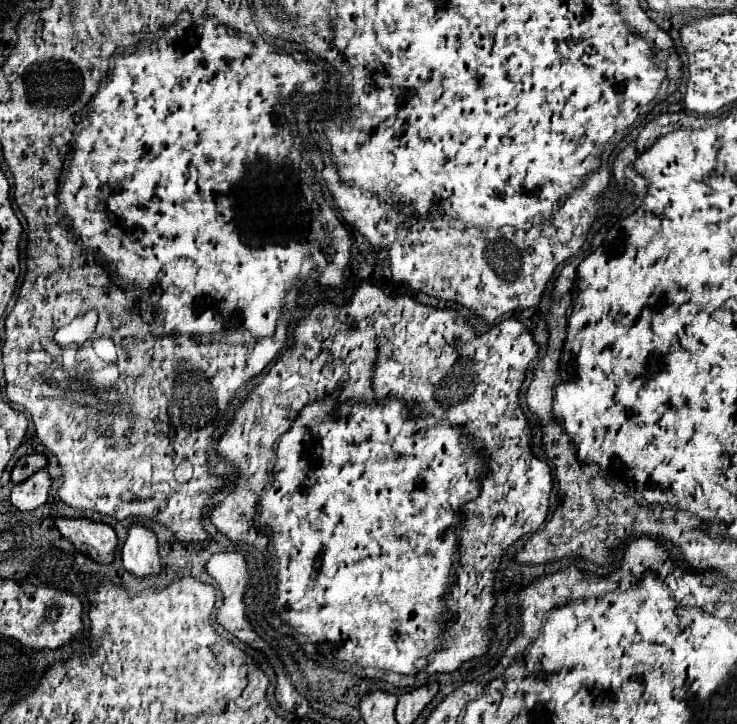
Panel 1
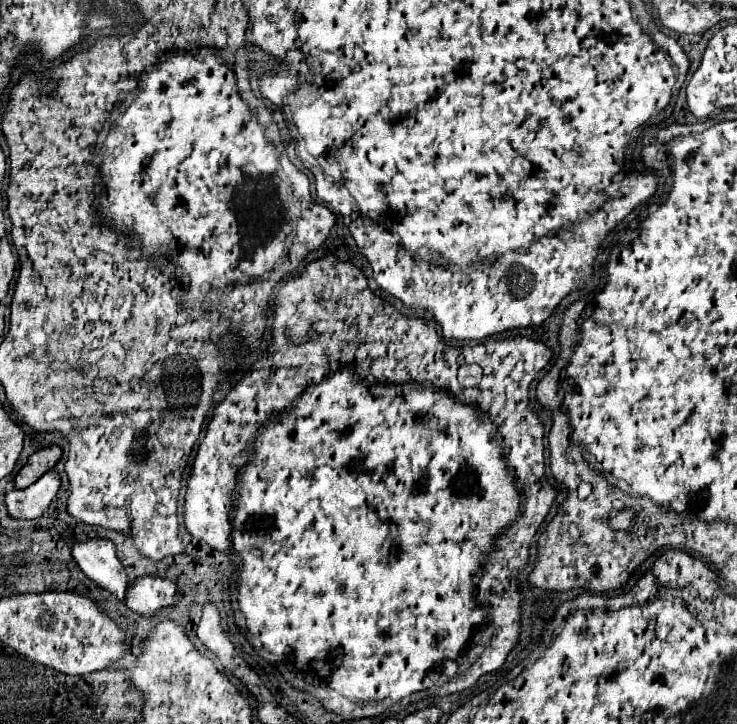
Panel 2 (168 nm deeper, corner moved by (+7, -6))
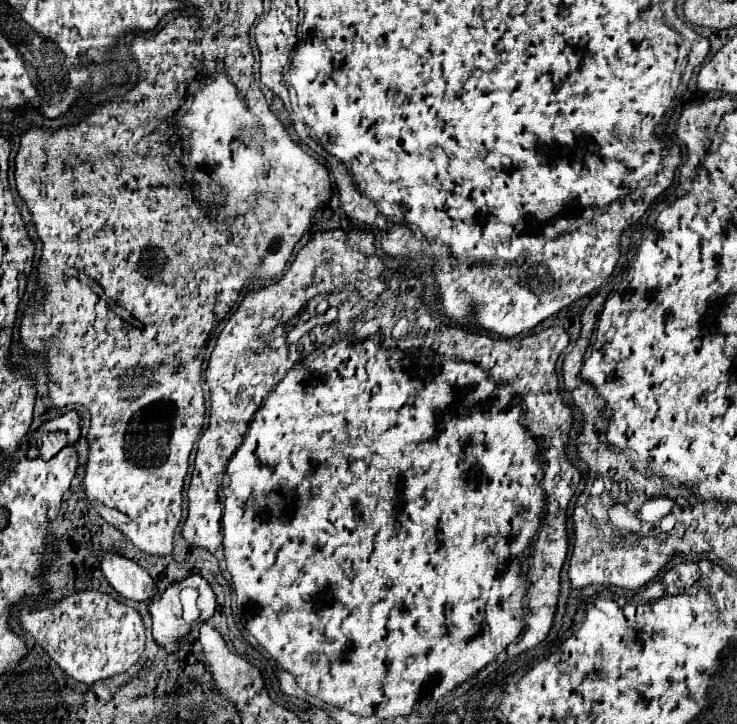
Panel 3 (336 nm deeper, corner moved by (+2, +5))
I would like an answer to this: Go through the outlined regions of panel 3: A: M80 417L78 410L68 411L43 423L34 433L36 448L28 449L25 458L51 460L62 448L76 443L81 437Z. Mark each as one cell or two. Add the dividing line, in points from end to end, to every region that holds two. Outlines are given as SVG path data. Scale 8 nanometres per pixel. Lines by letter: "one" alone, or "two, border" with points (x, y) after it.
A: one

